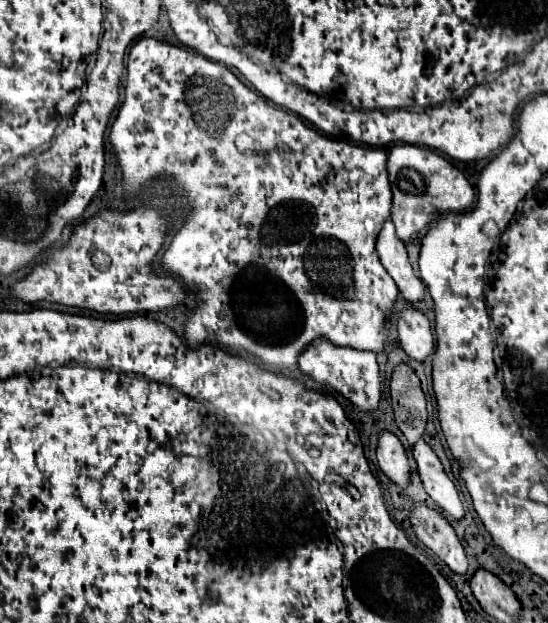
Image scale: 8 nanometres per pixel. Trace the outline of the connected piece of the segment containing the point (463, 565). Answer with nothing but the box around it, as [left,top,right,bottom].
[410,504,468,572]

